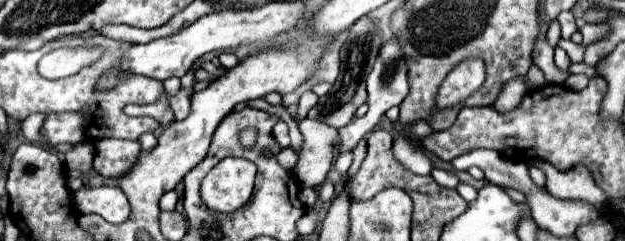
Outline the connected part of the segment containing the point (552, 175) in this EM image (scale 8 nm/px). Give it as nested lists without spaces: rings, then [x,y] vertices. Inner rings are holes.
[[[530,160],[530,166],[538,166],[547,176],[545,190],[555,198],[567,198],[567,200],[585,200],[593,204],[597,210],[605,208],[607,196],[603,196],[603,190],[591,180],[591,172],[579,164],[579,168],[573,168],[573,172],[559,172],[551,164],[545,161]]]

